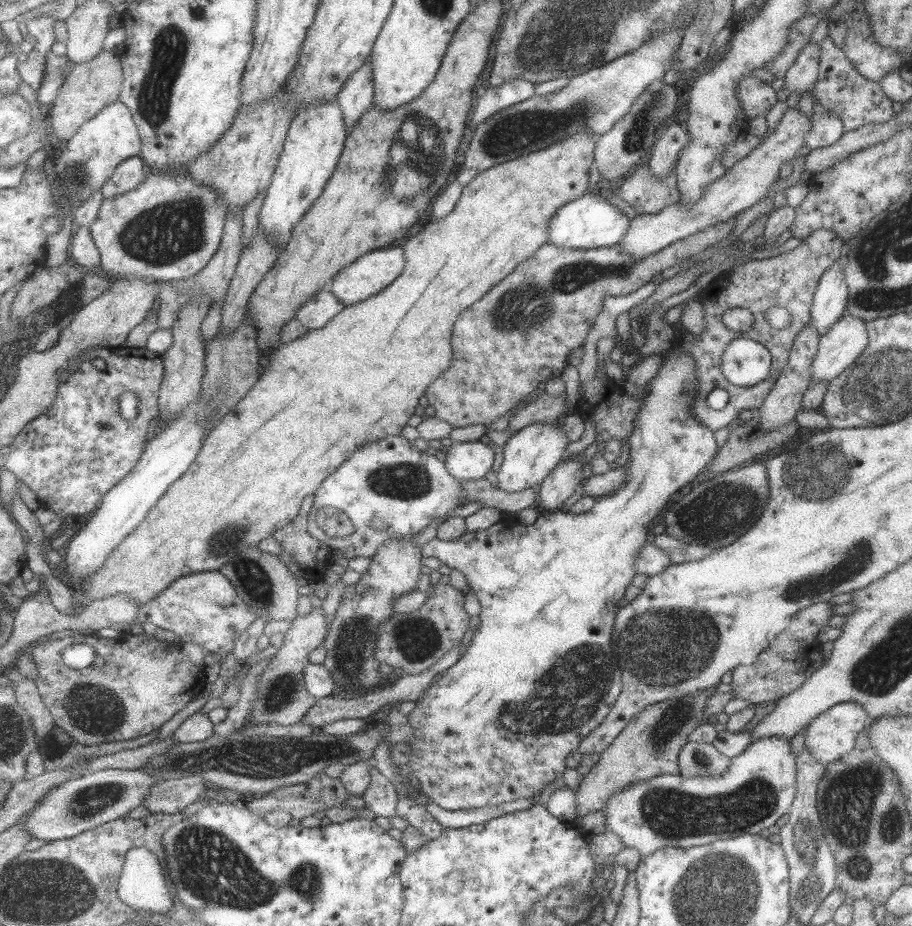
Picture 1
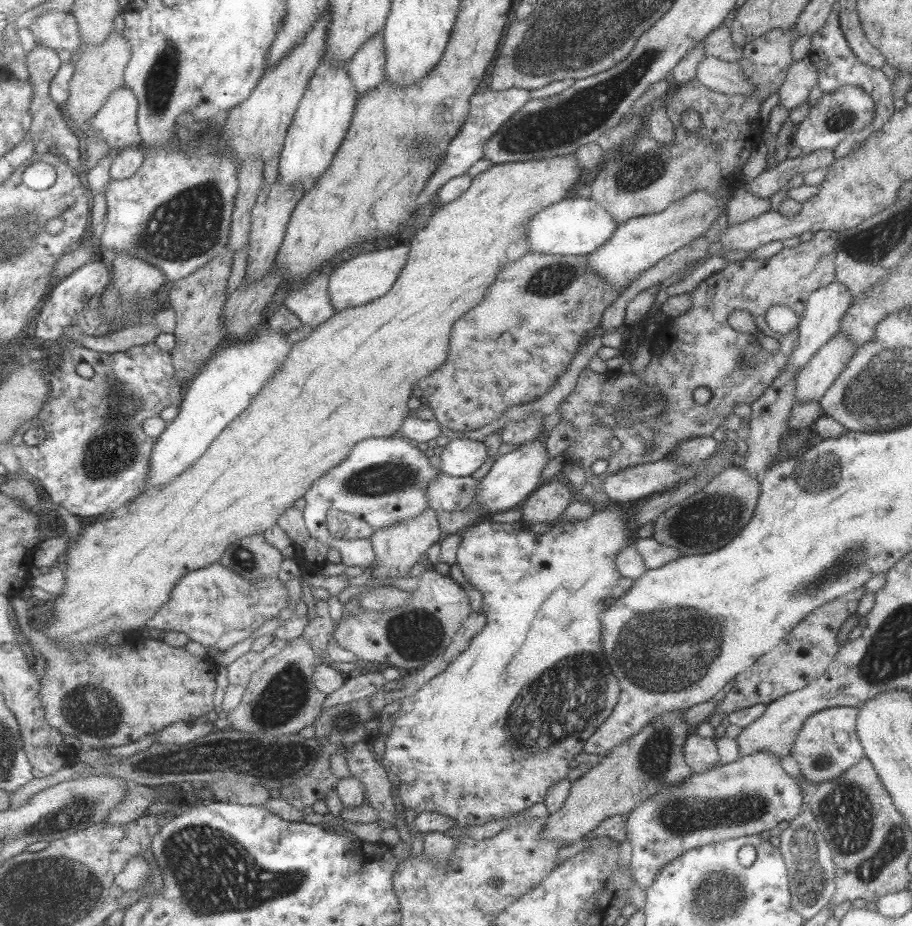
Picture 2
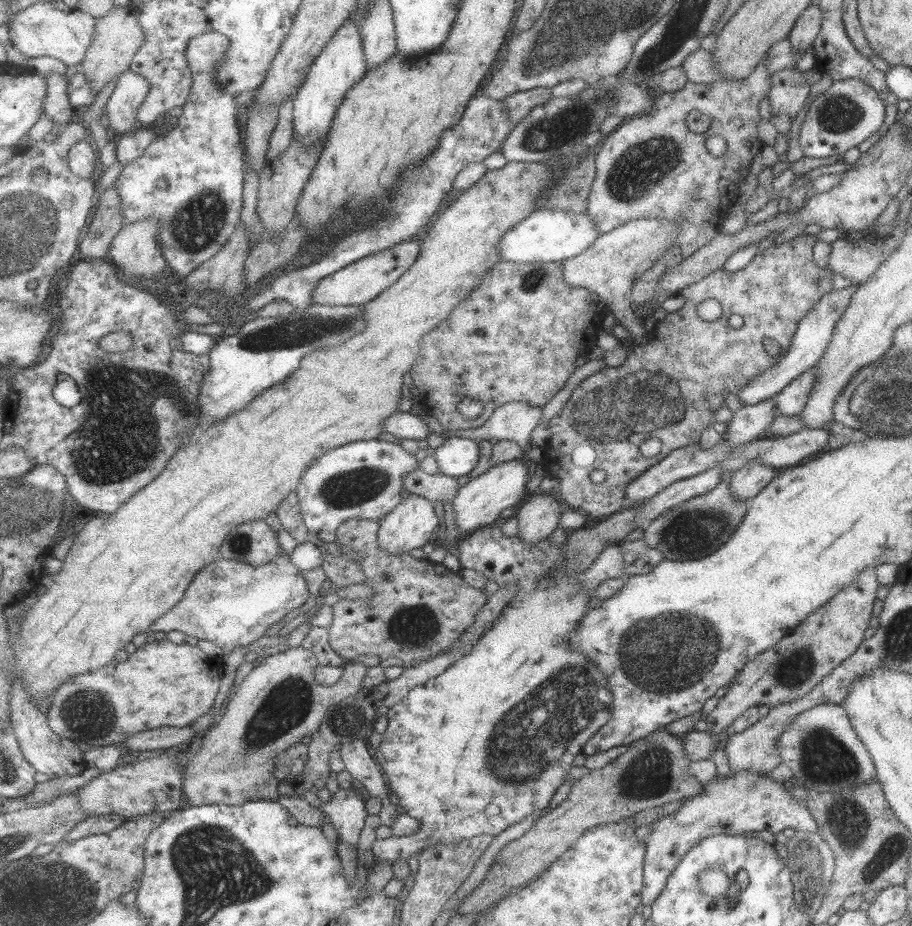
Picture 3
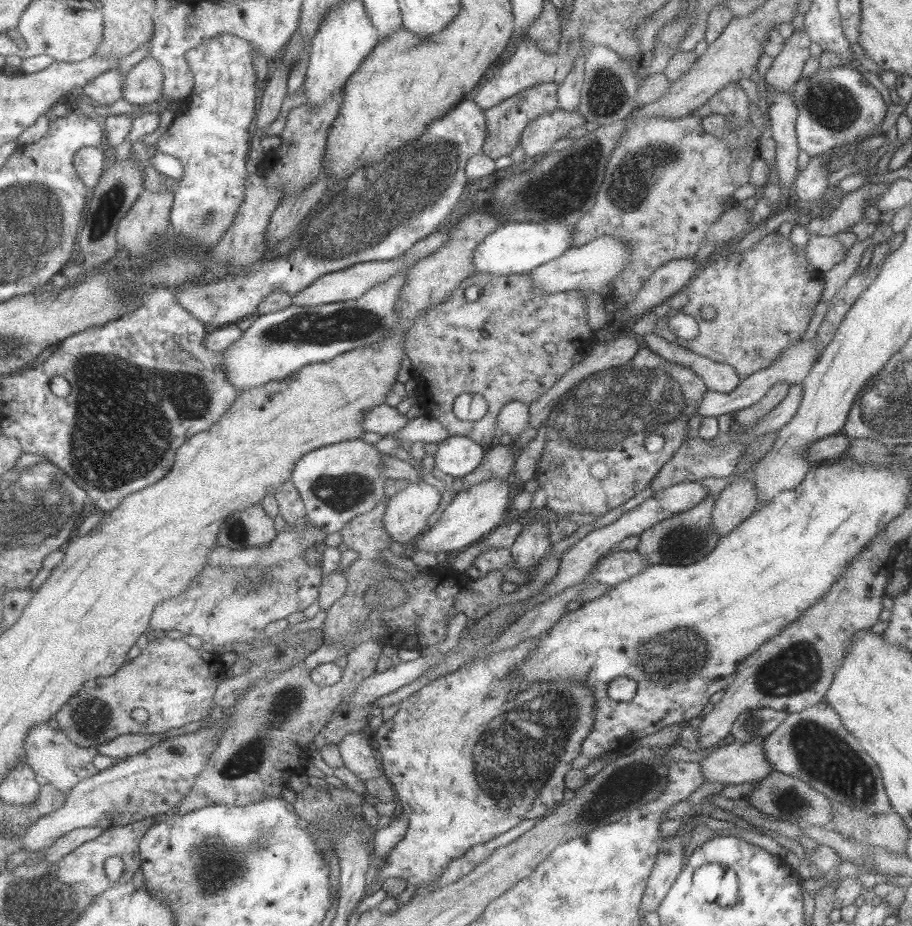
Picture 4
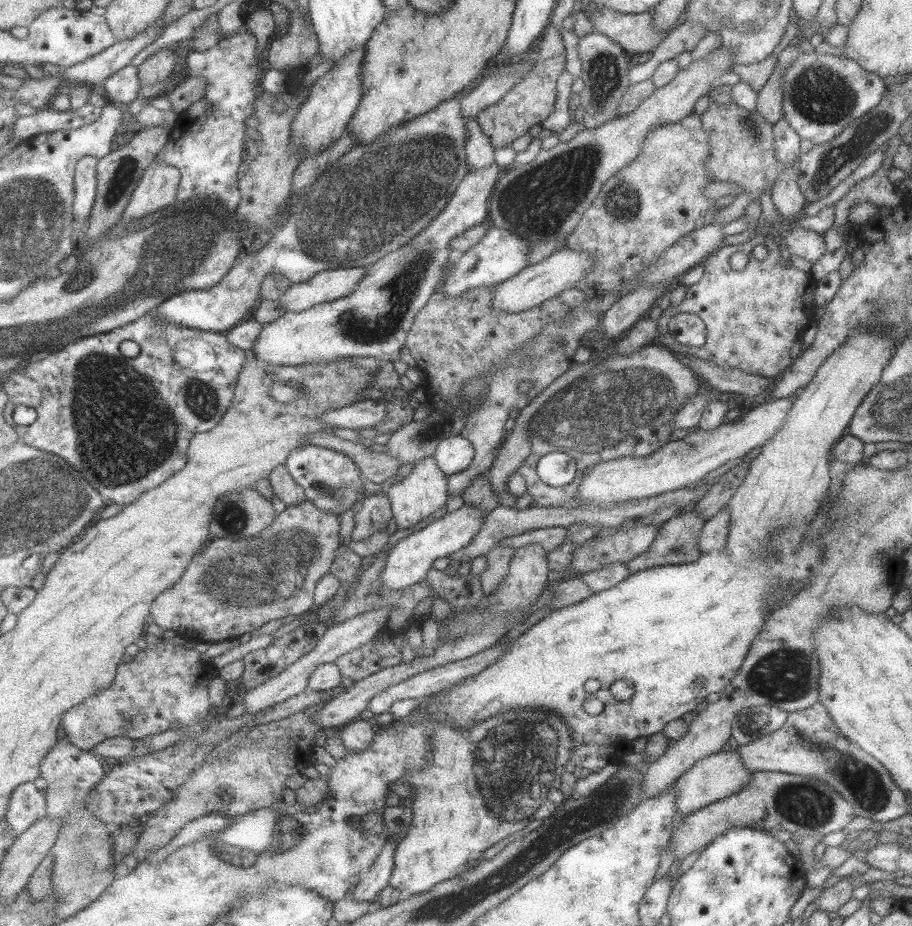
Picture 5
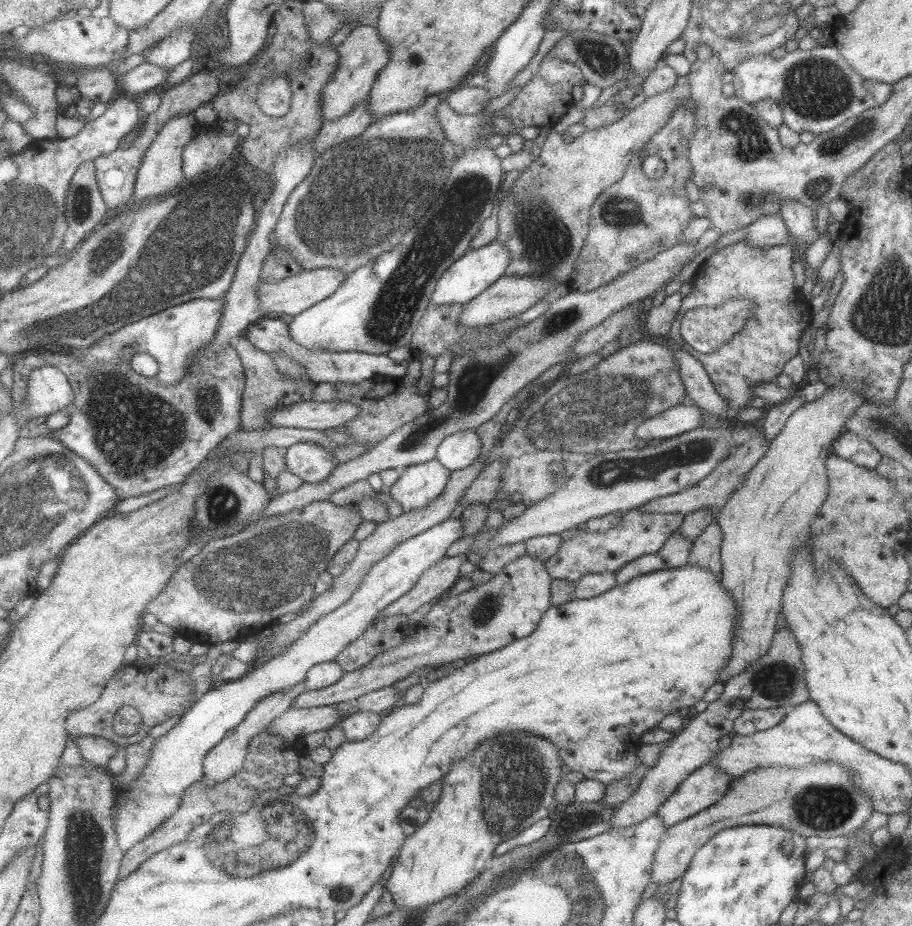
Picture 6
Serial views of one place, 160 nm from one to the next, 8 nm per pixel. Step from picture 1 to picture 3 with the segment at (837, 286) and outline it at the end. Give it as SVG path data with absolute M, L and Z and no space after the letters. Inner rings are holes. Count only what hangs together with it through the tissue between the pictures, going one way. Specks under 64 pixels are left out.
M850 284L839 290L831 289L829 292L822 294L819 300L816 300L816 303L810 308L810 311L807 311L798 320L790 347L778 359L777 364L770 366L761 374L752 378L741 391L737 392L739 402L742 405L755 405L763 400L771 399L803 371L815 367L831 340L835 323L840 319L842 312L845 310L847 304L849 304L851 295L855 292L855 289L856 286Z

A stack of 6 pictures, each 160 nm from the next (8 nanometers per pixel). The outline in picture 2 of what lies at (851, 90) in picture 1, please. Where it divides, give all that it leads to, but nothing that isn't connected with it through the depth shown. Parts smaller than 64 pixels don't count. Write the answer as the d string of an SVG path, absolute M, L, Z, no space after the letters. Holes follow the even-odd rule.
M834 6L826 18L826 21L822 24L817 32L811 37L809 41L809 52L807 57L811 60L811 64L815 65L818 70L818 87L821 92L833 92L840 86L858 86L865 94L871 97L874 104L874 111L870 120L863 128L853 131L847 135L839 144L834 148L835 158L845 156L848 152L856 149L872 132L879 130L896 109L893 106L893 100L895 96L895 90L892 88L892 84L887 80L887 77L883 74L883 71L879 68L871 68L865 66L863 63L859 63L859 60L855 59L855 55L851 53L849 45L839 28L837 6Z

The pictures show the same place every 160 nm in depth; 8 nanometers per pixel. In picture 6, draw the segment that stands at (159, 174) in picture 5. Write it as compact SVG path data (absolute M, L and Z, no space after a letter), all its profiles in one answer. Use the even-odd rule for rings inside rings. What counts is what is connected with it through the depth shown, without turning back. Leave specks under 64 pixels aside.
M193 112L191 114L180 114L168 120L161 134L149 147L148 153L143 159L138 172L132 203L141 203L142 200L149 202L150 198L171 194L171 192L177 190L179 184L183 184L183 180L186 180L184 175L183 151L186 149L189 141L197 134L200 126L201 123L197 121Z

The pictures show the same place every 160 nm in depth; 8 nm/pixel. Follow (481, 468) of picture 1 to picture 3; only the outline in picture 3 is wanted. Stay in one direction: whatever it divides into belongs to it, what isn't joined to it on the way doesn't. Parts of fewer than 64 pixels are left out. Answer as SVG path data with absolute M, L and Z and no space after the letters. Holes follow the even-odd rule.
M449 436L434 453L439 465L439 472L454 478L471 474L475 470L475 466L479 464L481 445L469 438Z

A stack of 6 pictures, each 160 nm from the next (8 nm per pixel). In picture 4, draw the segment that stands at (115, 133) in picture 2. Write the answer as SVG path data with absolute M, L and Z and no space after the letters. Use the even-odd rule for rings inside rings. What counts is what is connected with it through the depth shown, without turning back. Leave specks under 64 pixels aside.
M144 58L127 73L122 102L132 105L161 103L163 89L163 65L153 58Z

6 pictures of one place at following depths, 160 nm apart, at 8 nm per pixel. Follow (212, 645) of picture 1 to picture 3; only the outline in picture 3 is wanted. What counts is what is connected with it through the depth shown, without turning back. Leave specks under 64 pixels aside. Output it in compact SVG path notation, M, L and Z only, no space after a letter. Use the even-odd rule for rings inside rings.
M285 553L265 566L219 557L199 572L186 592L184 599L163 620L157 620L151 630L164 633L175 630L197 640L212 641L225 651L246 647L263 638L267 628L287 619L292 610L301 608L311 596L301 570Z

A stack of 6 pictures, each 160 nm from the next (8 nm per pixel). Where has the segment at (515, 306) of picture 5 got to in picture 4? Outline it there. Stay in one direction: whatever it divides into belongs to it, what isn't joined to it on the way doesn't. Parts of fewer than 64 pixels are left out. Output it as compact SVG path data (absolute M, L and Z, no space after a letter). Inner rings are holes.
M598 236L597 239L590 240L589 243L581 246L572 246L570 250L564 252L559 258L550 260L535 268L529 276L534 280L534 287L544 293L567 292L579 289L581 292L595 292L601 296L602 290L613 282L613 279L626 267L630 260L630 250L628 246L616 236Z

